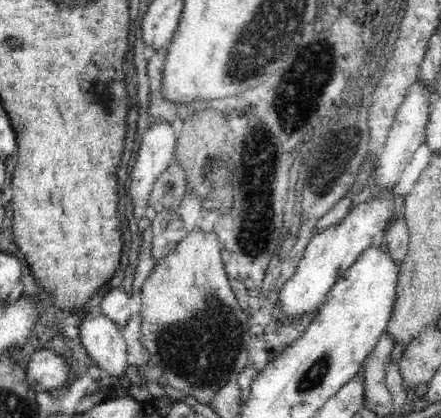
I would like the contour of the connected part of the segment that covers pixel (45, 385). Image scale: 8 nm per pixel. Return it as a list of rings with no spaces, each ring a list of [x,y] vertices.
[[[35,350],[26,367],[27,381],[37,394],[59,389],[67,383],[71,375],[69,365],[73,365],[71,360],[53,350]]]

